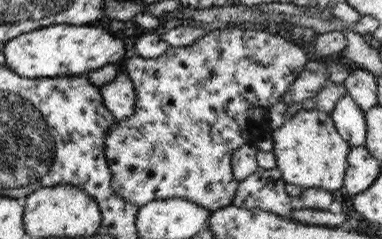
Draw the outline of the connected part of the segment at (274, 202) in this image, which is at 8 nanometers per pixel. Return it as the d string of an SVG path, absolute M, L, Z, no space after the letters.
M276 168L257 169L237 184L231 204L238 208L262 209L281 217L289 214L298 206L294 198L286 194L285 182Z

